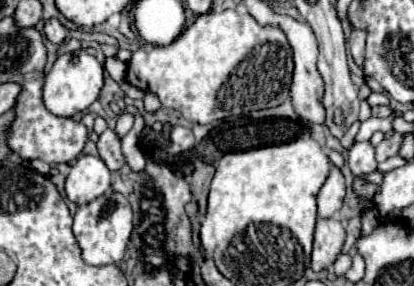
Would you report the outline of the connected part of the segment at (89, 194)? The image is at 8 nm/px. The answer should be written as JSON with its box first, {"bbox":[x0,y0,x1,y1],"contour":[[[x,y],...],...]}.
{"bbox":[65,155,111,205],"contour":[[[81,155],[71,167],[71,173],[67,175],[67,181],[65,181],[67,199],[77,205],[85,205],[101,197],[111,187],[109,177],[111,173],[101,161],[101,157]]]}

